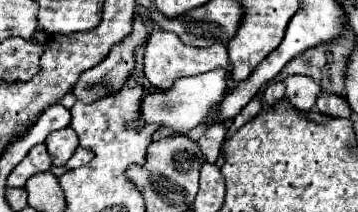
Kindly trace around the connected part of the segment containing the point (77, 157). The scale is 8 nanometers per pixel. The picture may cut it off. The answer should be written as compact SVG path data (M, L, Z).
M77 147L77 149L75 149L75 153L73 153L73 157L67 161L67 167L69 167L69 169L75 169L75 167L81 167L81 165L87 165L91 159L93 159L91 149Z

